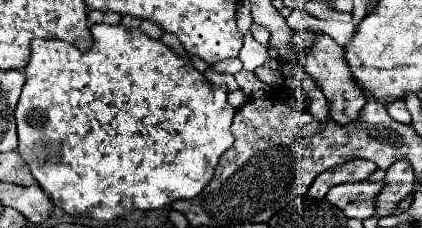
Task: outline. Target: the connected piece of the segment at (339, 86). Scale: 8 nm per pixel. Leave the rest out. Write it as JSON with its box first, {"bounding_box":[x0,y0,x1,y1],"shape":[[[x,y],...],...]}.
{"bounding_box":[305,34,367,126],"shape":[[[317,34],[315,42],[313,42],[313,50],[309,52],[307,60],[305,60],[305,66],[307,66],[307,72],[309,76],[321,84],[321,90],[329,102],[329,114],[331,114],[331,120],[337,122],[339,126],[347,126],[351,122],[357,120],[359,116],[359,110],[365,106],[367,98],[363,94],[363,90],[359,90],[359,86],[353,82],[351,74],[349,74],[349,68],[345,66],[345,60],[343,60],[343,48],[327,34]]]}

